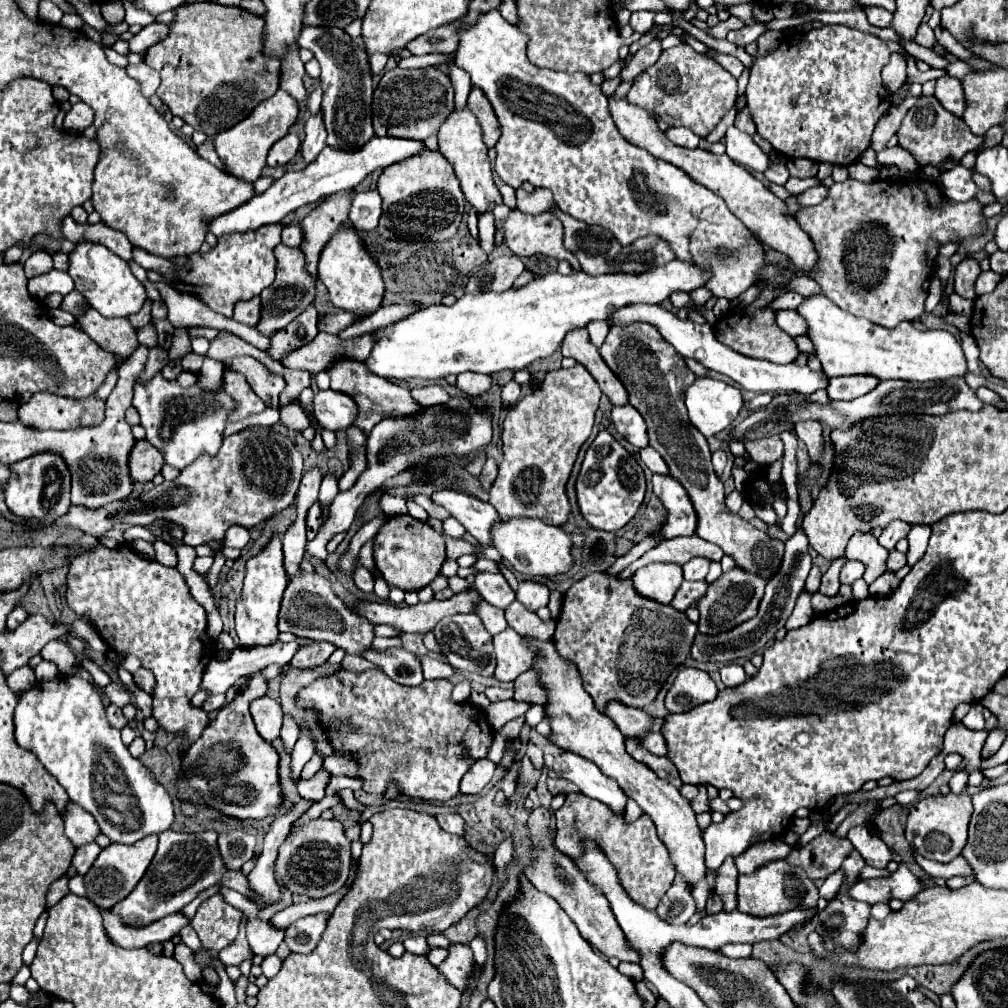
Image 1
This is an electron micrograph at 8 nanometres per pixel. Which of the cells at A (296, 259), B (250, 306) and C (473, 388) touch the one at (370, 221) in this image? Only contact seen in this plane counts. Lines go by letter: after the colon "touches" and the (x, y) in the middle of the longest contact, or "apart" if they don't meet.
A: apart
B: apart
C: apart

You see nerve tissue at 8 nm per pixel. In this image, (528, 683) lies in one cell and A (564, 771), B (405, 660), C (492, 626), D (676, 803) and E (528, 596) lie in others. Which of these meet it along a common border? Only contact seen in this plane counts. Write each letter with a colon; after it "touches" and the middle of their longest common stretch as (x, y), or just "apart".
A: apart
B: apart
C: apart
D: touches (543, 685)
E: apart

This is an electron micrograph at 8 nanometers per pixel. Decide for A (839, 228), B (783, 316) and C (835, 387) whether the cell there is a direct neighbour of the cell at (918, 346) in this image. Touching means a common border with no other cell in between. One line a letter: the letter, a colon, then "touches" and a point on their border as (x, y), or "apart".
A: touches (863, 317)
B: touches (805, 319)
C: touches (856, 375)

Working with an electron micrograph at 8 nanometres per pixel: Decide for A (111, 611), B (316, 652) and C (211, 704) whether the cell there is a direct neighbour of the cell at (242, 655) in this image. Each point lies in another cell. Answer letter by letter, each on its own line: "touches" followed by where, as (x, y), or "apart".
A: touches (203, 671)
B: touches (299, 650)
C: touches (216, 693)

